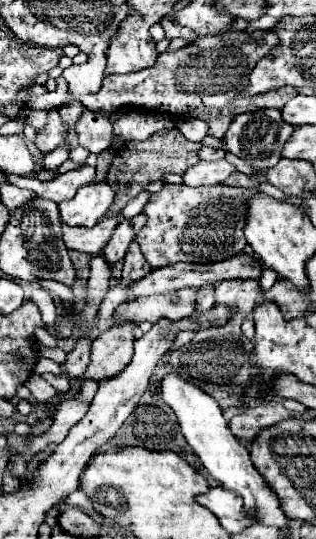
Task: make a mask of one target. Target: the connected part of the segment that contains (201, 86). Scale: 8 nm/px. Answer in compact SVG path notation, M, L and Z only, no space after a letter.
M255 30L255 32L231 32L221 36L199 36L195 42L183 46L177 52L163 52L157 56L157 62L141 72L105 76L99 92L81 98L89 110L119 110L119 108L145 108L169 112L179 118L201 118L209 124L209 134L223 138L229 130L229 124L243 112L257 108L277 108L281 110L289 98L297 94L295 88L277 88L261 96L241 96L249 68L267 56L277 44L277 34L273 30Z

